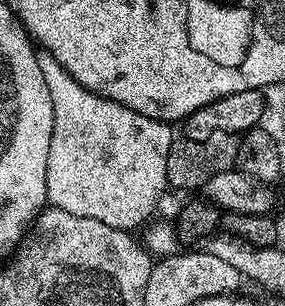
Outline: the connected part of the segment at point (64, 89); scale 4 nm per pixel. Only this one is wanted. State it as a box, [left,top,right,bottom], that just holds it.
[38,51,174,232]

